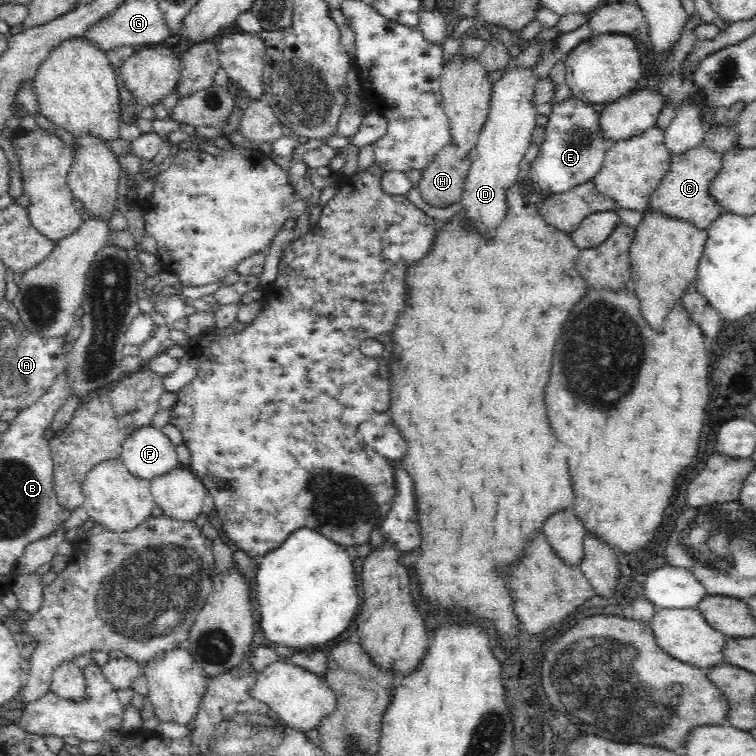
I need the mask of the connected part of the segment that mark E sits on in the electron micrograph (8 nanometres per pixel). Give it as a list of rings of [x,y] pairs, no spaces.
[[[573,93],[567,100],[552,105],[548,125],[539,152],[529,167],[529,177],[545,195],[558,195],[570,191],[578,184],[592,181],[598,175],[610,142],[602,132],[600,113],[589,103],[580,100]]]

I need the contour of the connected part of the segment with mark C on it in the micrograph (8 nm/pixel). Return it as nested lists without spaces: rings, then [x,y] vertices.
[[[700,142],[694,148],[680,152],[671,158],[670,168],[666,176],[654,190],[650,198],[650,206],[662,213],[670,214],[670,217],[678,217],[684,221],[696,224],[698,228],[707,229],[720,214],[723,214],[722,205],[718,205],[714,197],[710,195],[710,184],[720,172],[723,153],[709,145]]]

